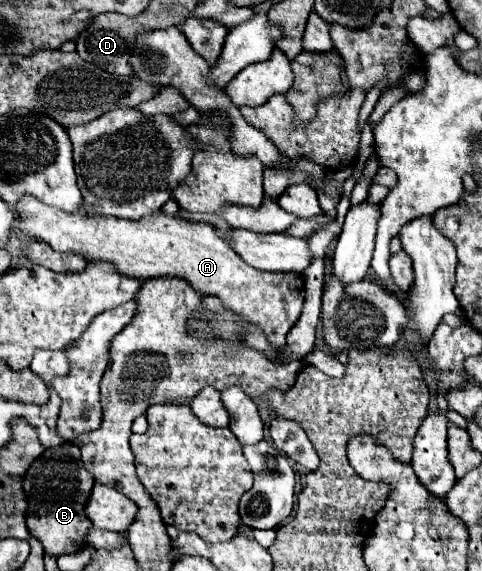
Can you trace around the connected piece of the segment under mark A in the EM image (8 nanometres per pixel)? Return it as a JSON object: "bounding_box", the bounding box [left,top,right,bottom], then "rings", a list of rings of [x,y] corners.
{"bounding_box":[18,200,304,352],"rings":[[[24,200],[24,212],[18,212],[20,224],[18,228],[26,236],[34,236],[36,240],[44,240],[50,244],[56,252],[72,252],[80,254],[88,262],[110,262],[120,274],[134,276],[140,282],[146,282],[150,278],[160,276],[178,276],[184,278],[196,294],[202,298],[216,296],[222,300],[224,308],[230,312],[242,316],[248,324],[256,324],[268,338],[270,346],[280,352],[282,346],[286,346],[286,334],[296,324],[296,320],[302,314],[304,304],[304,280],[296,272],[264,272],[256,270],[250,264],[246,264],[220,236],[216,236],[216,230],[212,230],[210,224],[204,222],[190,222],[180,216],[166,216],[164,212],[158,212],[156,216],[146,216],[146,220],[112,220],[108,216],[88,216],[86,212],[60,212],[58,208],[48,208],[46,204],[40,204],[38,200]]]}

